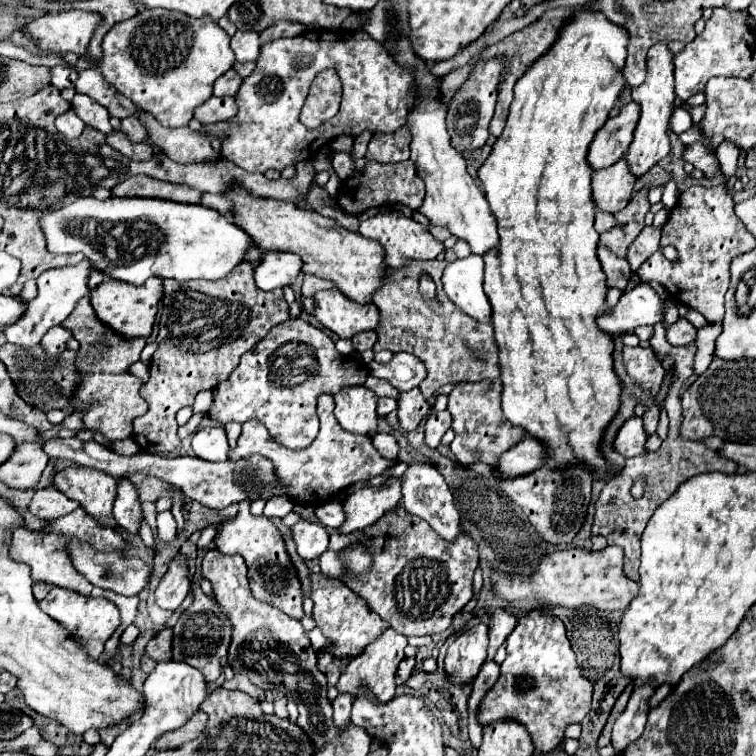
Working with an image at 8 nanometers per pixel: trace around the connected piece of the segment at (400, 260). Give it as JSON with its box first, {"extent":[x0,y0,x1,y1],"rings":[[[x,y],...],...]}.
{"extent":[358,211,444,269],"rings":[[[382,211],[382,213],[362,221],[358,233],[368,237],[368,239],[378,241],[384,249],[384,259],[386,259],[388,267],[394,267],[394,269],[402,267],[408,257],[412,257],[412,259],[434,259],[434,257],[438,257],[438,253],[444,251],[444,243],[438,241],[426,227],[422,227],[412,217],[406,217],[398,211]]]}

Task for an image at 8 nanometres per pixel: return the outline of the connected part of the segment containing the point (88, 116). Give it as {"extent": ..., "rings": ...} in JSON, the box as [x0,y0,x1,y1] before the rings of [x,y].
{"extent":[72,93,112,135],"rings":[[[76,93],[74,99],[72,99],[72,109],[80,115],[80,119],[90,125],[90,127],[96,127],[98,131],[104,131],[106,135],[112,133],[112,125],[110,125],[110,113],[104,105],[96,103],[94,99],[82,95],[82,93]]]}

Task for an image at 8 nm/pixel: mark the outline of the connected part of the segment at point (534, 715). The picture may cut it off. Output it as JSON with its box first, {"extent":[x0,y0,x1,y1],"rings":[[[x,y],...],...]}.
{"extent":[480,609,592,753],"rings":[[[546,609],[530,611],[528,615],[522,615],[518,619],[516,629],[508,635],[506,645],[508,645],[506,647],[508,655],[506,655],[504,663],[500,665],[500,679],[488,691],[488,697],[484,697],[480,721],[482,721],[482,725],[486,725],[486,723],[492,723],[496,719],[506,719],[506,717],[520,719],[520,723],[524,723],[528,727],[534,747],[544,753],[552,751],[554,747],[558,747],[562,743],[566,727],[572,723],[582,723],[582,719],[588,715],[590,703],[592,703],[592,683],[580,673],[580,669],[576,665],[576,657],[574,657],[574,651],[566,637],[564,623]]]}

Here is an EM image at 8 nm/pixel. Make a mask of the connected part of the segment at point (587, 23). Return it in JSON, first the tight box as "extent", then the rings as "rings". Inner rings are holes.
{"extent":[478,9,628,477],"rings":[[[580,9],[580,15],[574,15],[572,19],[568,19],[560,33],[558,39],[554,41],[554,45],[542,55],[538,57],[532,67],[528,67],[528,71],[516,81],[514,85],[514,101],[510,105],[510,115],[506,121],[506,127],[502,131],[502,135],[498,137],[498,141],[492,147],[492,153],[488,155],[488,159],[484,161],[484,165],[478,169],[478,179],[484,185],[486,191],[486,199],[490,205],[492,215],[496,217],[498,223],[498,249],[496,251],[488,251],[484,255],[486,261],[486,275],[484,275],[484,291],[490,299],[492,305],[492,325],[494,325],[494,333],[496,333],[496,343],[500,347],[500,367],[502,367],[502,409],[504,415],[510,423],[524,427],[530,435],[534,435],[536,439],[540,439],[546,447],[548,447],[548,457],[556,459],[558,465],[566,465],[566,463],[588,463],[594,471],[600,473],[600,477],[606,475],[606,463],[600,457],[598,451],[598,443],[602,439],[604,427],[612,421],[612,417],[616,415],[618,407],[620,407],[620,381],[614,373],[614,365],[612,365],[612,351],[614,351],[614,343],[610,339],[608,333],[600,331],[596,327],[596,317],[600,315],[600,311],[606,311],[606,279],[604,279],[604,271],[598,263],[596,257],[596,247],[598,247],[598,233],[594,229],[594,215],[596,215],[596,201],[592,195],[592,167],[588,165],[588,147],[594,139],[594,135],[598,133],[598,129],[606,123],[612,107],[616,105],[616,101],[620,99],[622,91],[626,89],[624,81],[614,81],[616,75],[622,71],[622,67],[626,65],[626,55],[628,55],[628,31],[612,21],[608,21],[604,17],[604,13],[600,11],[586,11]]]}

